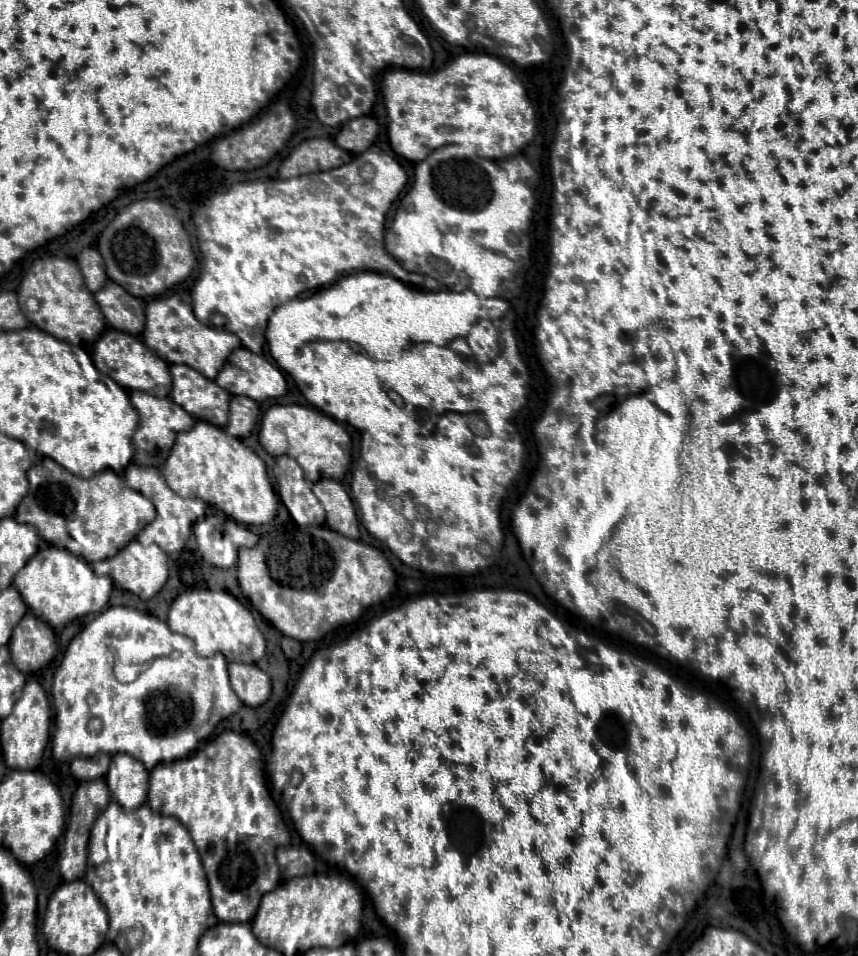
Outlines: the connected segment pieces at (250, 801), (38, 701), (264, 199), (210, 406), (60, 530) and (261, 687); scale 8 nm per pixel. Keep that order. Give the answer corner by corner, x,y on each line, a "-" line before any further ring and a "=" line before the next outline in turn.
224,731
192,757
174,761
170,765
156,765
150,773
148,805
154,813
176,817
190,831
202,857
202,865
210,883
214,913
220,921
252,921
262,895
276,889
280,883
280,869
276,865
274,853
278,845
286,845
284,837
286,841
290,841
290,831
284,825
282,815
272,801
262,775
264,771
258,747
246,735
234,731
=
36,679
26,681
22,697
16,701
12,713
2,719
2,755
10,769
36,769
44,755
44,747
50,737
50,705
46,691
=
368,149
366,153
356,155
354,161
332,171
278,181
256,179
236,183
228,191
212,195
210,201
200,207
200,213
196,211
194,215
202,260
201,274
190,292
194,315
204,325
236,333
246,349
263,355
267,349
270,353
266,329
278,307
298,297
306,299
344,275
360,273
358,269
362,267
388,273
406,285
422,287
424,275
408,273
398,265
398,261
394,261
394,257
380,249
386,213
406,187
406,181
406,171
392,155
380,149
=
170,365
172,401
182,405
192,417
224,427
228,423
230,393
206,379
188,365
=
44,457
28,469
30,489
20,501
16,521
36,527
38,535
88,563
114,557
156,517
154,505
142,493
126,487
114,471
102,471
92,479
76,477
56,461
=
230,663
228,671
230,671
232,689
244,705
258,707
270,697
272,683
270,677
260,667

